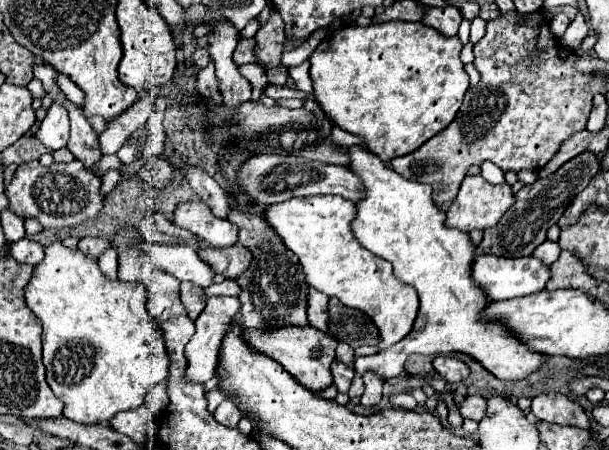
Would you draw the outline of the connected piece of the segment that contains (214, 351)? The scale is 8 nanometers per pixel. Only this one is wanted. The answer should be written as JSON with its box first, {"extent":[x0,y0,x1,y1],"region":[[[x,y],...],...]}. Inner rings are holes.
{"extent":[185,296,241,382],"region":[[[211,296],[207,300],[205,310],[195,320],[197,332],[193,334],[193,338],[185,346],[185,356],[189,360],[187,380],[207,382],[211,376],[215,376],[213,368],[217,368],[217,356],[219,356],[219,350],[221,350],[221,340],[225,338],[225,332],[229,332],[229,324],[235,324],[239,310],[241,310],[241,302],[235,296]]]}

